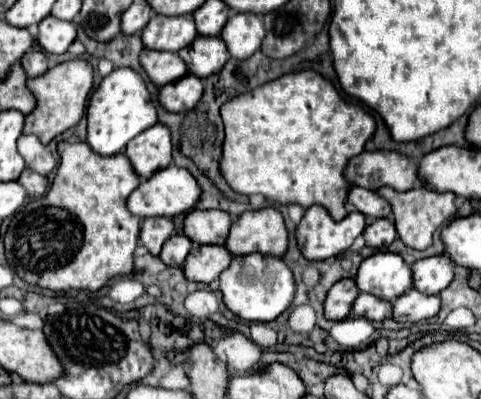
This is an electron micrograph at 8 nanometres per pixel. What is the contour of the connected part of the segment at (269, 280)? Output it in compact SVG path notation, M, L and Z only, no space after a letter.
M255 252L247 256L233 256L231 266L219 276L219 290L223 294L223 304L235 316L249 322L271 322L291 304L295 296L295 280L281 258Z

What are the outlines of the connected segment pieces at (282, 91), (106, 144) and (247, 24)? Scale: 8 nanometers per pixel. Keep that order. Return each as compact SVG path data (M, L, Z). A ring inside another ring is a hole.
M313 70L283 74L279 80L271 80L255 88L255 92L245 92L223 104L221 118L225 122L225 142L219 170L233 192L245 196L263 194L267 200L299 204L303 208L319 204L333 220L347 216L345 202L349 184L343 178L343 170L349 158L363 152L365 142L375 132L375 120L363 108L345 102L329 80Z
M117 68L109 76L101 80L101 84L93 90L87 104L87 144L93 152L101 156L115 156L123 152L125 144L151 128L157 122L155 106L149 100L149 92L145 88L143 78L131 68Z
M235 14L231 20L227 20L221 38L233 58L247 60L247 56L253 56L253 52L259 50L265 38L265 28L257 14Z

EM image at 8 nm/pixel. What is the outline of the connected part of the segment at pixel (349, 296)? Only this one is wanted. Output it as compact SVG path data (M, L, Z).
M347 278L347 280L339 280L331 286L331 290L327 292L327 298L323 302L323 310L325 310L325 318L327 320L343 320L349 316L351 310L351 302L355 300L355 296L359 294L355 280Z

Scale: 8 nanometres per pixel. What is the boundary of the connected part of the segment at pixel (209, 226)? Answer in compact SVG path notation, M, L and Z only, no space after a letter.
M193 210L185 216L185 234L197 244L219 244L227 240L231 216L223 210Z

